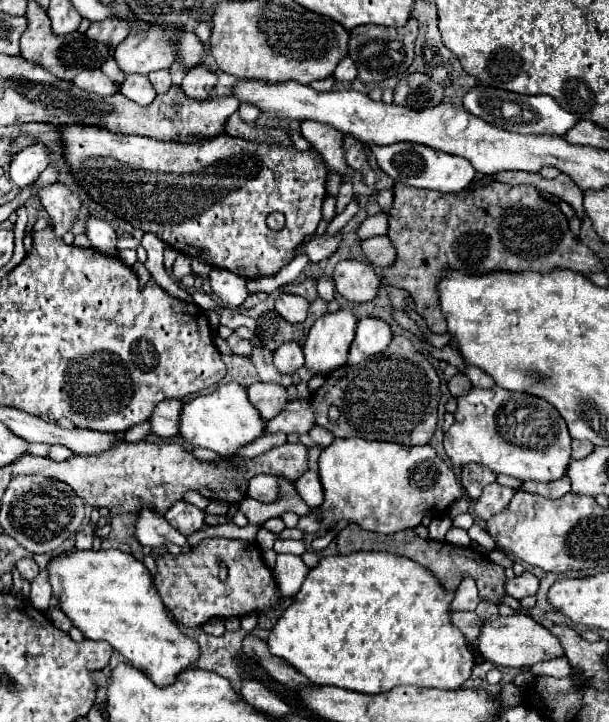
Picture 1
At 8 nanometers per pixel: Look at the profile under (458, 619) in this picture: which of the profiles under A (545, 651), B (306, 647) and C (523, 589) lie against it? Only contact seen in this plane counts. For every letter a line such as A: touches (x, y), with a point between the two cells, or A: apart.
A: touches (478, 631)
B: touches (457, 628)
C: apart

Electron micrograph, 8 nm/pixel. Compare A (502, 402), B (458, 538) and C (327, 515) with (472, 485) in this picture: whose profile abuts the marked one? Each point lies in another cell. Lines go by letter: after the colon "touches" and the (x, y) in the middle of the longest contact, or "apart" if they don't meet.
A: touches (482, 466)
B: apart
C: touches (461, 487)

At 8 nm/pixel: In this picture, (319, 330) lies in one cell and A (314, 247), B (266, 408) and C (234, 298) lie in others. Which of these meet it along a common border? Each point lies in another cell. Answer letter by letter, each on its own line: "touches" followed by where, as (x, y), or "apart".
A: apart
B: apart
C: apart

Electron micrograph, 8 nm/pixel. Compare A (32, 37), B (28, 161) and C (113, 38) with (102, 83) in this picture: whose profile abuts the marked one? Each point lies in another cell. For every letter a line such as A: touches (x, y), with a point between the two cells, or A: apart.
A: touches (84, 70)
B: apart
C: apart

